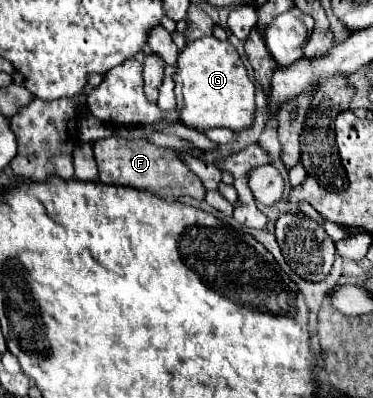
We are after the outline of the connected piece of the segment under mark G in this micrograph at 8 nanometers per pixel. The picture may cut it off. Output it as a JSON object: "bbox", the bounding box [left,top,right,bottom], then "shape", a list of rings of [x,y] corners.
{"bbox":[176,37,254,131],"shape":[[[216,37],[196,39],[178,53],[176,65],[176,111],[184,125],[198,131],[214,127],[242,131],[250,127],[254,119],[254,83],[250,81],[238,51],[228,41],[218,41]]]}

